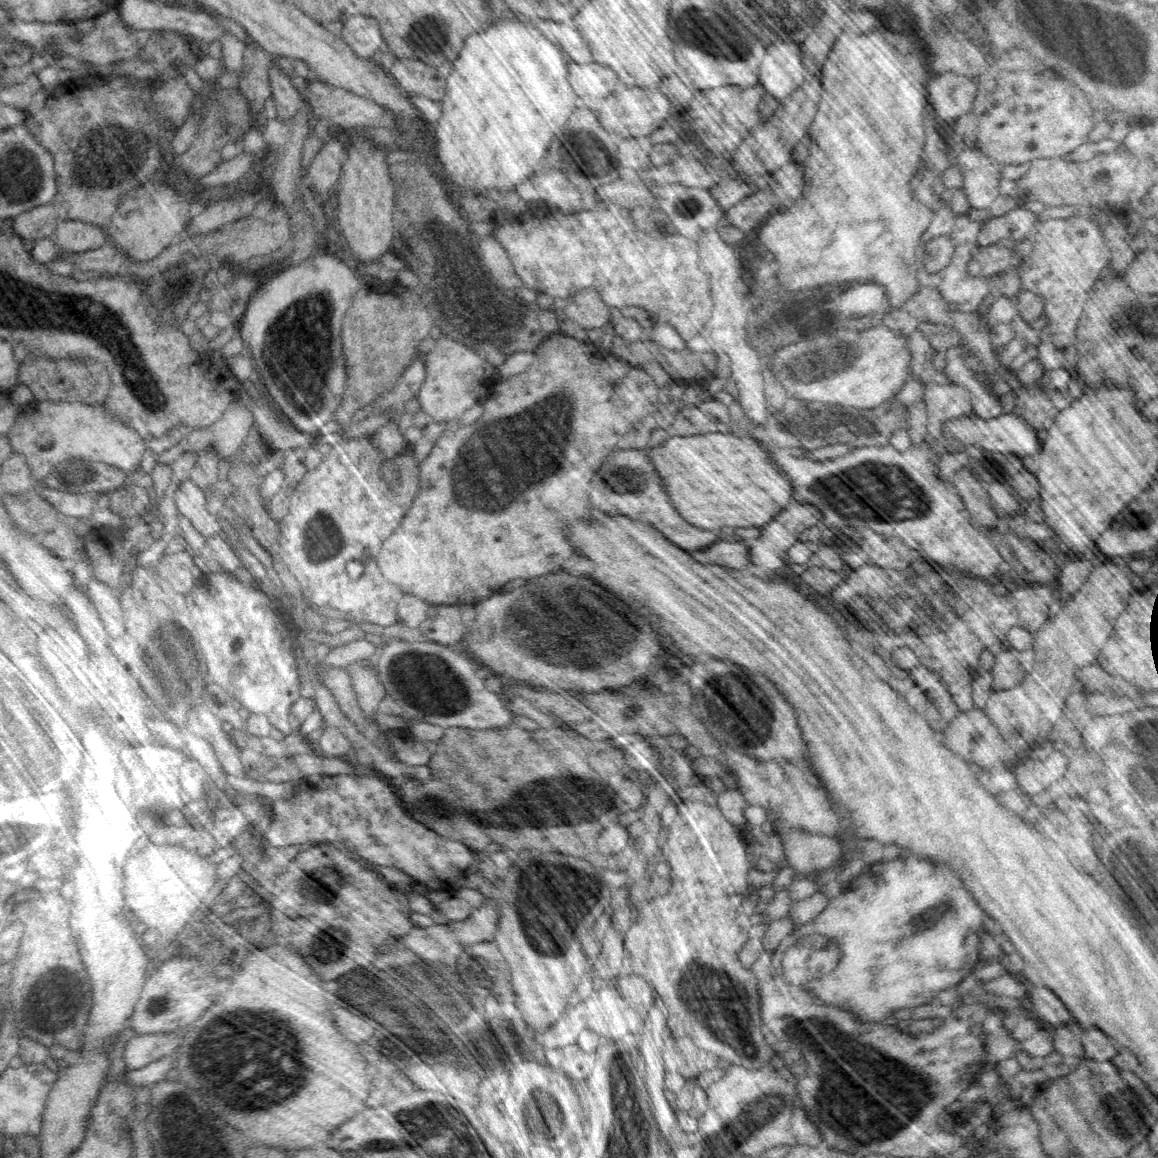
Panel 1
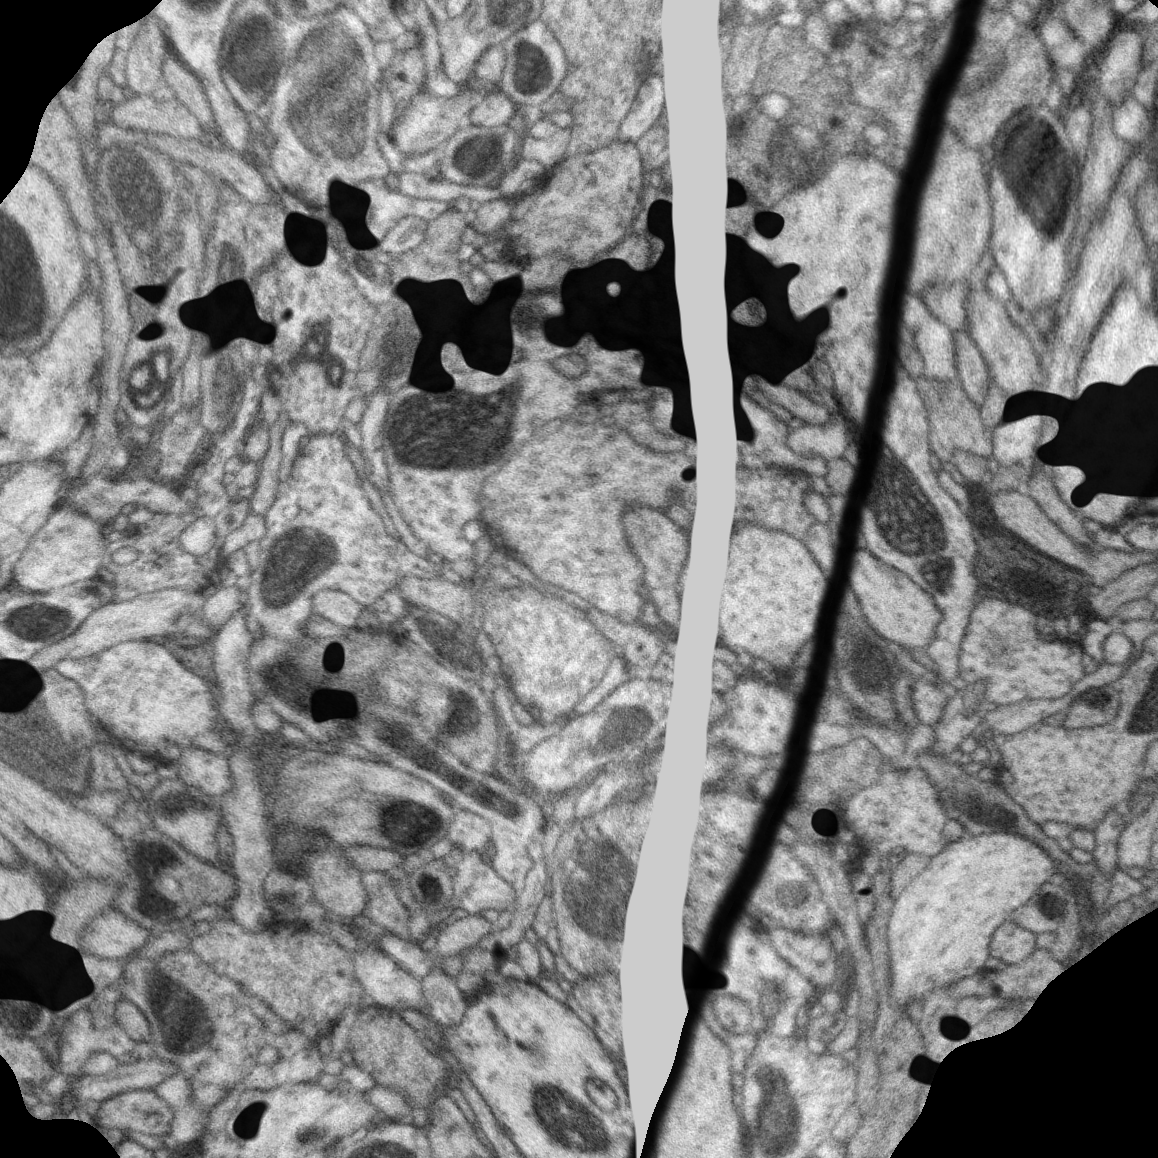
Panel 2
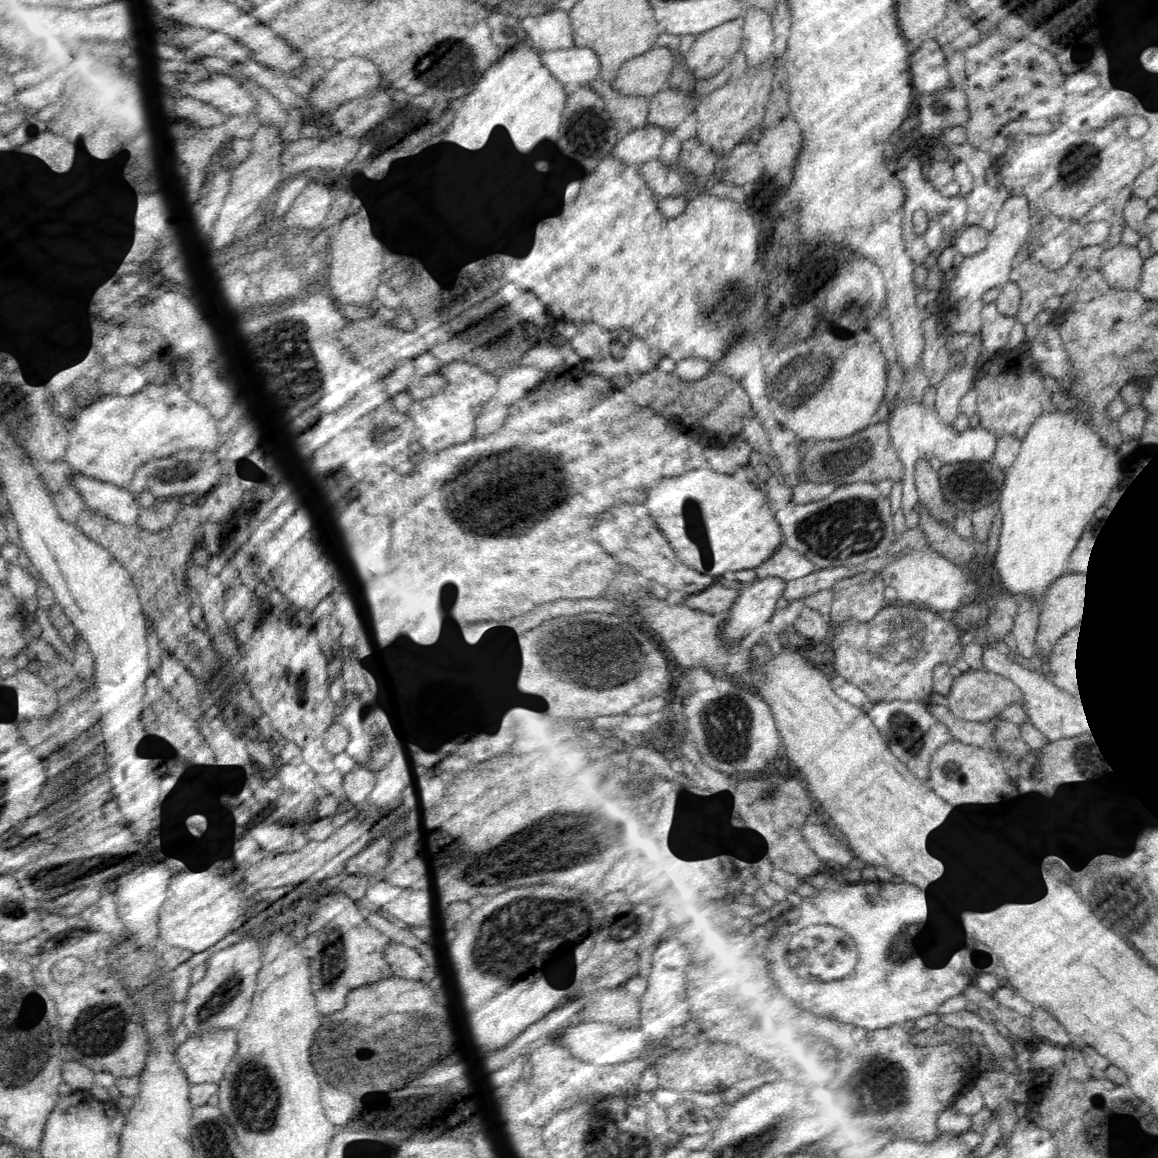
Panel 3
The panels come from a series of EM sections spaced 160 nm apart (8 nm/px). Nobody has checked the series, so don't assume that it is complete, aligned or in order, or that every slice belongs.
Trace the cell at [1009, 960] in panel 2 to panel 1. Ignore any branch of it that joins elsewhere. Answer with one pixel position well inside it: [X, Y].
[1071, 641]

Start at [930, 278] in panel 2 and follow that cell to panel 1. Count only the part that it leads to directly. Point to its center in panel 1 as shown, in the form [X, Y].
[625, 29]

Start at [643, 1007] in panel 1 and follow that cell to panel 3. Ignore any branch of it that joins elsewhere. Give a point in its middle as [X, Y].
[607, 1005]

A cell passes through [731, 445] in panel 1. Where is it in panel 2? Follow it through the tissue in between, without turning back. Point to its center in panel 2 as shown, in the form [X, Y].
[771, 590]

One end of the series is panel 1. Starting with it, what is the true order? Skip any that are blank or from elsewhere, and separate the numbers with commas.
1, 3, 2

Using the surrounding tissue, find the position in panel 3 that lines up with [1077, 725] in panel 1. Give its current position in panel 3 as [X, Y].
[1033, 751]

